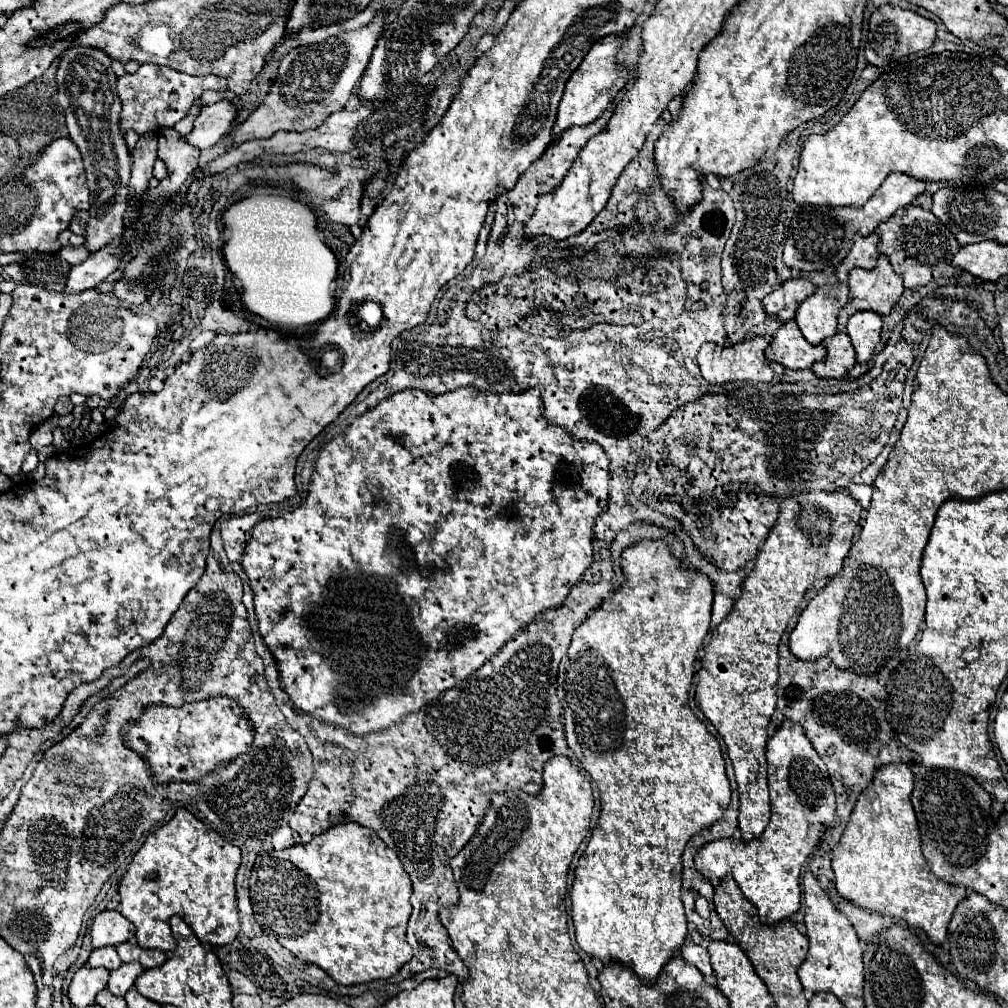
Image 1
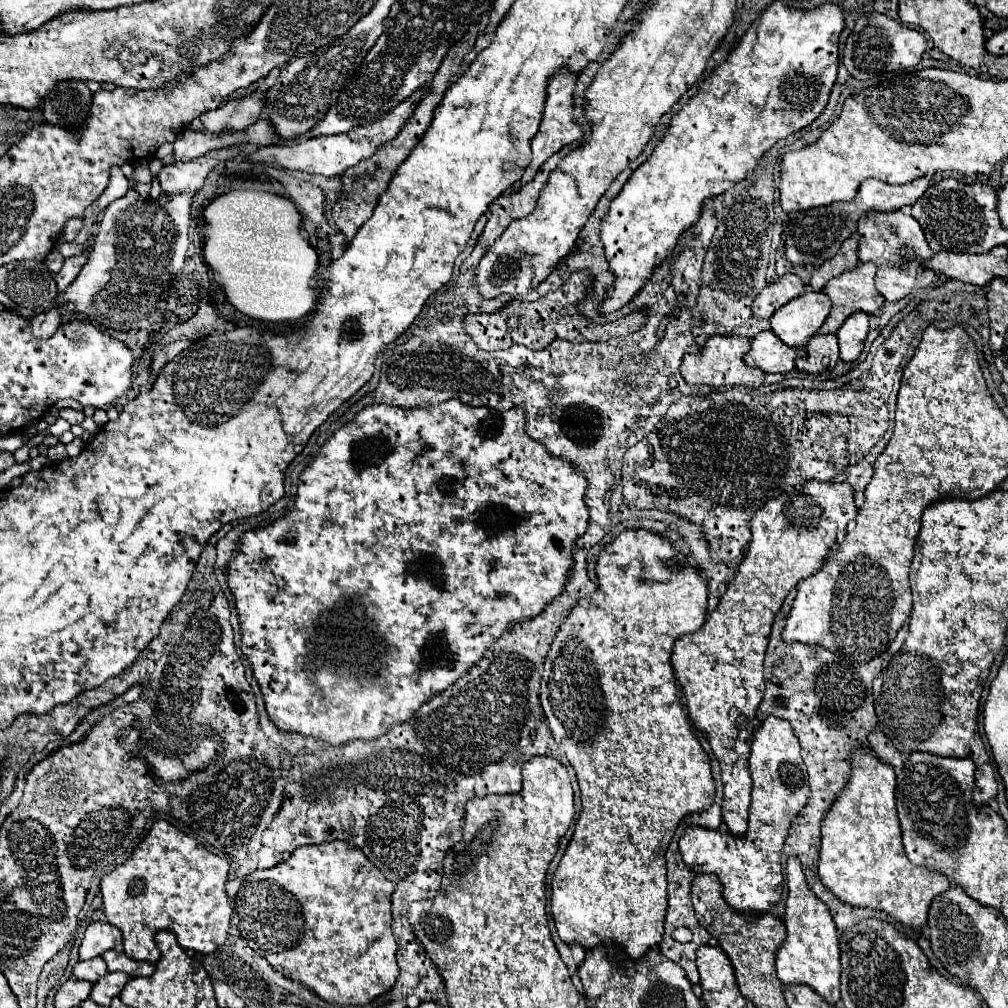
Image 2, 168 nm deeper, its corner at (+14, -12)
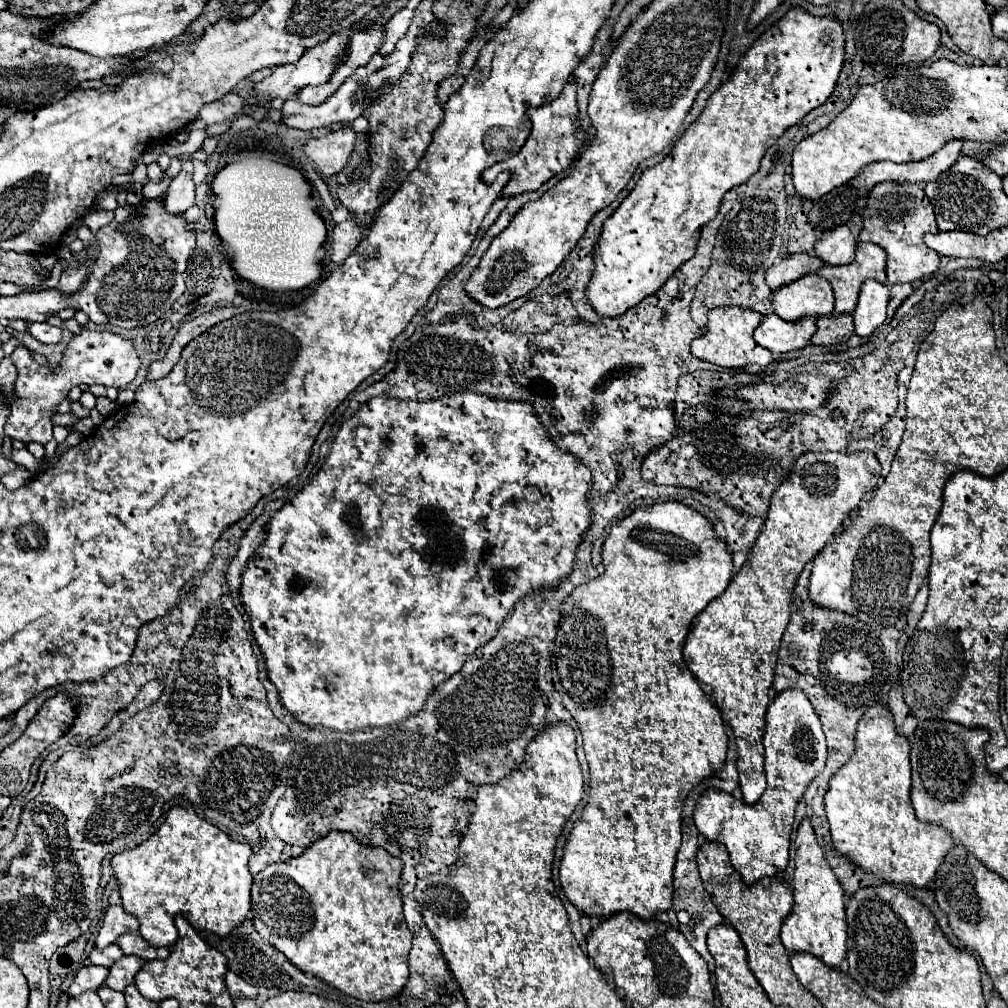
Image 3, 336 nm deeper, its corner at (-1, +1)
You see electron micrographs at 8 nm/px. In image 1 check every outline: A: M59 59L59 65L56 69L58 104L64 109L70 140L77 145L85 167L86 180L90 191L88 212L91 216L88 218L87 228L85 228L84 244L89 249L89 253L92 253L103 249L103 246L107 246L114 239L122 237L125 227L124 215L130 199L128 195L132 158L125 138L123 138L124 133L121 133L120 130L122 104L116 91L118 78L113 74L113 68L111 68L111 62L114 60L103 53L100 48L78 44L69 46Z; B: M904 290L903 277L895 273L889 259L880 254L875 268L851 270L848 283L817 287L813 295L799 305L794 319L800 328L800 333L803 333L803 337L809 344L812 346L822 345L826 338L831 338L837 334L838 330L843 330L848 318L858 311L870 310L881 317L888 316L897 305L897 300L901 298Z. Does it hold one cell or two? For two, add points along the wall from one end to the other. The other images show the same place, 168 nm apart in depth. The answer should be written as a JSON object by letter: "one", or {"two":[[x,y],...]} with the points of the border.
{"A":"one","B":{"two":[[848,283],[848,299],[839,310],[837,317],[837,327],[839,329]]}}

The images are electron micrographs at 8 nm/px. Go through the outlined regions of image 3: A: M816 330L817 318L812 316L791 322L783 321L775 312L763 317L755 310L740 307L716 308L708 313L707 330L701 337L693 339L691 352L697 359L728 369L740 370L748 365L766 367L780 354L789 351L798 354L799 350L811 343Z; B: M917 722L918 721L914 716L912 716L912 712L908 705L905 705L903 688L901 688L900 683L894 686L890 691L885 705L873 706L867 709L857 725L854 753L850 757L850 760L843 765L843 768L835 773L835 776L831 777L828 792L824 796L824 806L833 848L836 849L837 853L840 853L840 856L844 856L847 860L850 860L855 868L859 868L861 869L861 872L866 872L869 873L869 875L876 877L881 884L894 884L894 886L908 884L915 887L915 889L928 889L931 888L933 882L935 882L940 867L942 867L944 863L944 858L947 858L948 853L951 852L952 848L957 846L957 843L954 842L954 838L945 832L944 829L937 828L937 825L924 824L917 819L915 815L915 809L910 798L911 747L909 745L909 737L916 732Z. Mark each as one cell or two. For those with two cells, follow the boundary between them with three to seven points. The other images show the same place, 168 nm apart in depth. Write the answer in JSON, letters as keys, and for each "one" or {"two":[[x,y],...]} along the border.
{"A":{"two":[[763,317],[753,331],[752,336],[759,344],[768,348],[776,355]]},"B":{"two":[[884,705],[892,717],[895,730],[908,738]]}}

